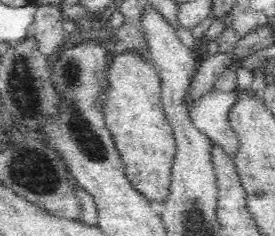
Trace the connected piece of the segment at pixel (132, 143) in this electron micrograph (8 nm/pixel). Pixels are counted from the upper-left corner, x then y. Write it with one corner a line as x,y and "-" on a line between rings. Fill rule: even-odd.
134,49
113,50
106,74
104,91
108,96
108,101
103,106
106,130
112,133
113,143
116,144
117,152
124,163
126,176
130,179
132,186
149,201
166,201
170,194
171,172
177,147
174,135
172,135
172,127
166,119
161,100
161,79
157,70
154,69
154,64
150,60
144,59

